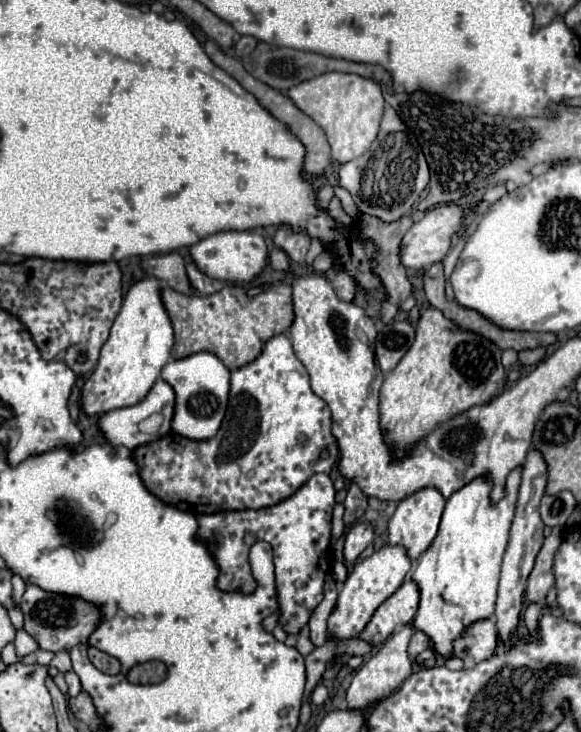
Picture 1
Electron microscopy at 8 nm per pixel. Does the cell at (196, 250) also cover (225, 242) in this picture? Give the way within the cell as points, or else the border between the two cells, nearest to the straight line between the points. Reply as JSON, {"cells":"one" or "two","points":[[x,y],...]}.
{"cells":"one","points":[[201,247]]}

